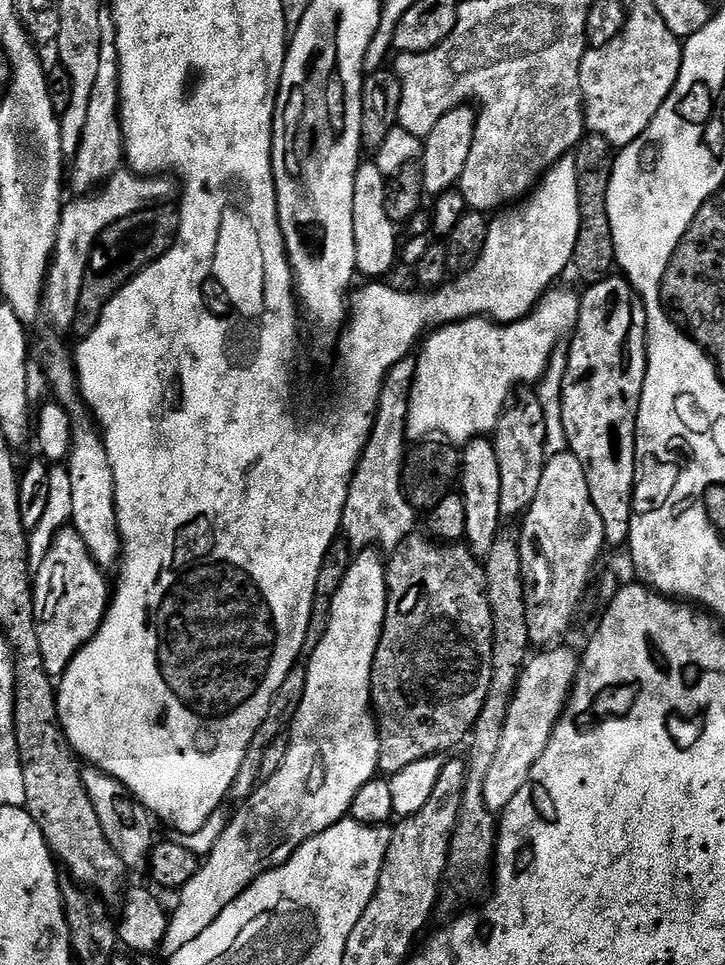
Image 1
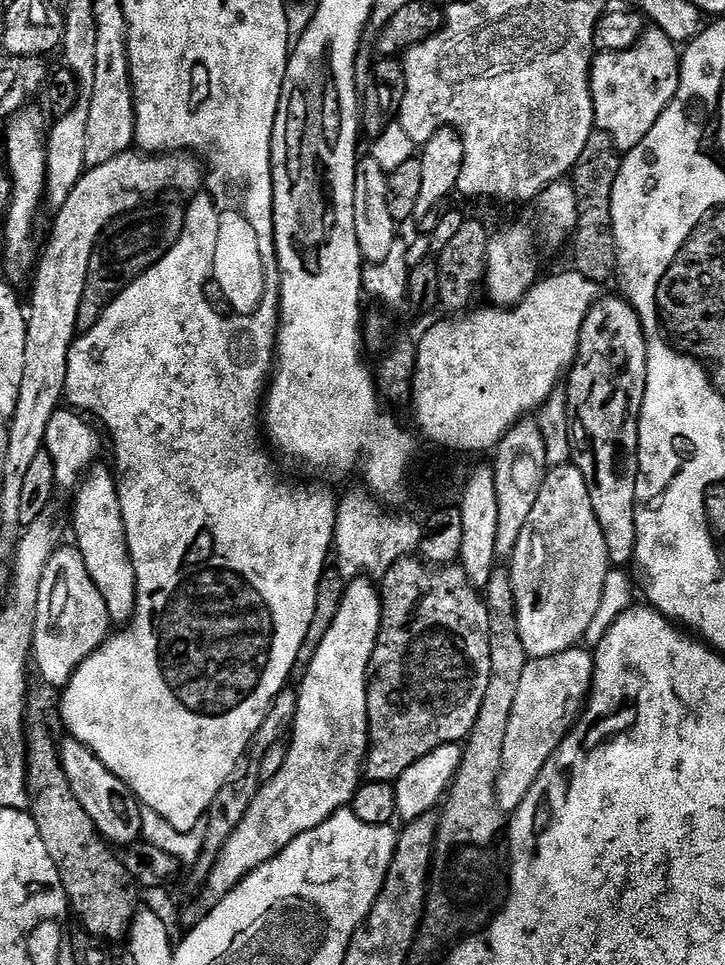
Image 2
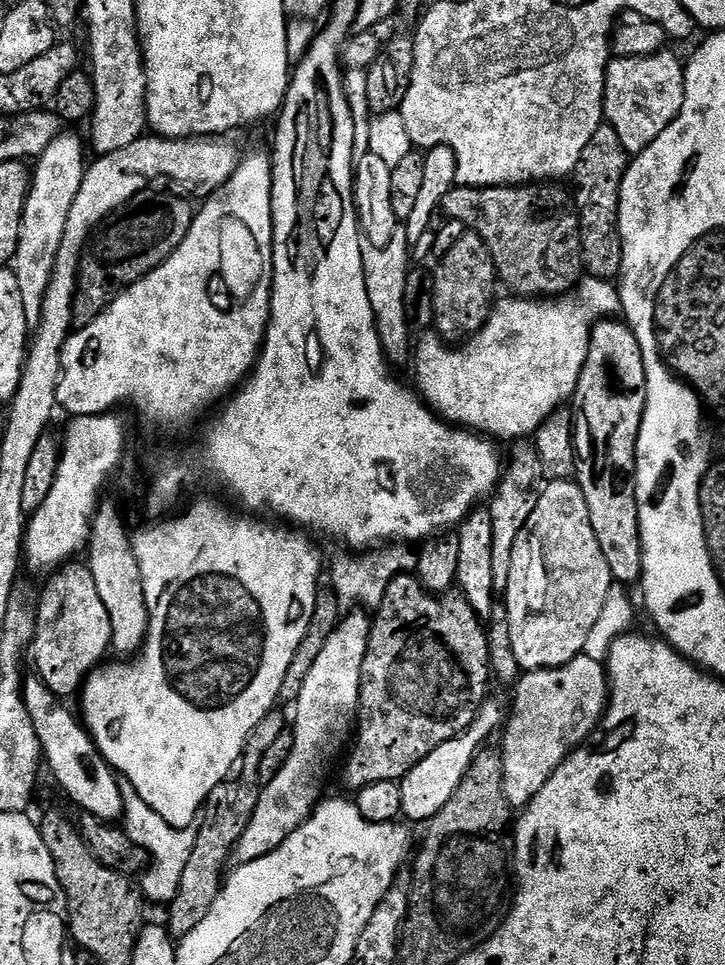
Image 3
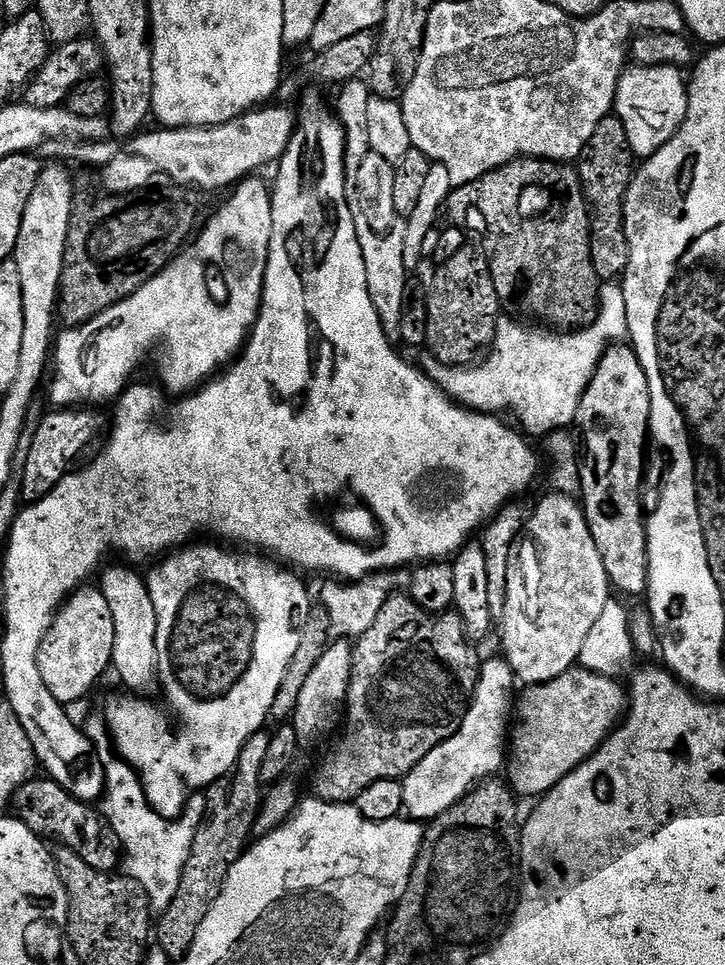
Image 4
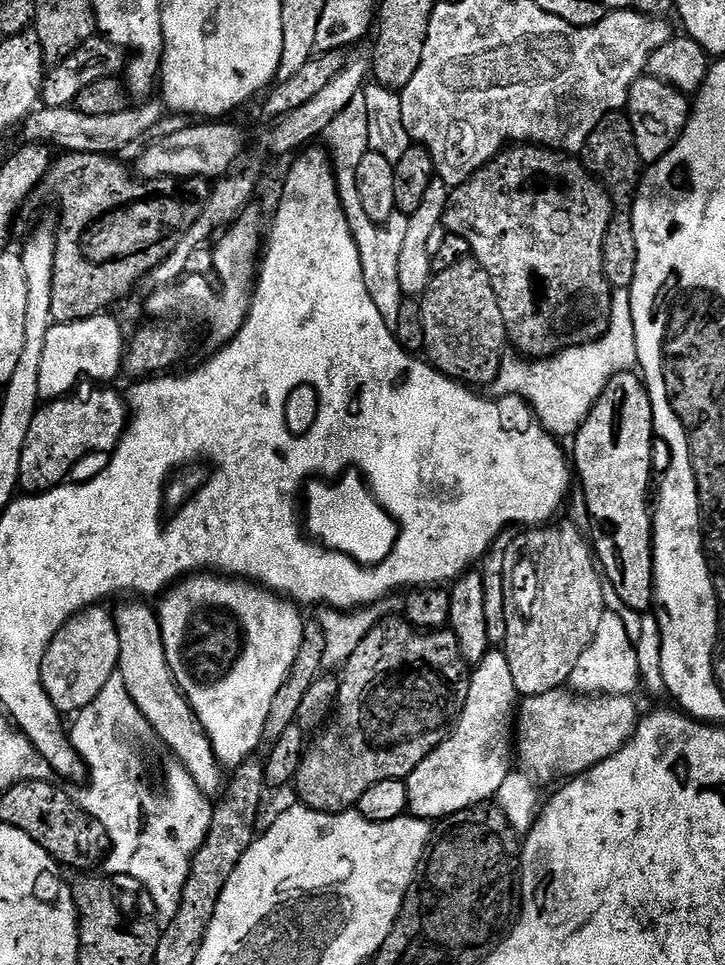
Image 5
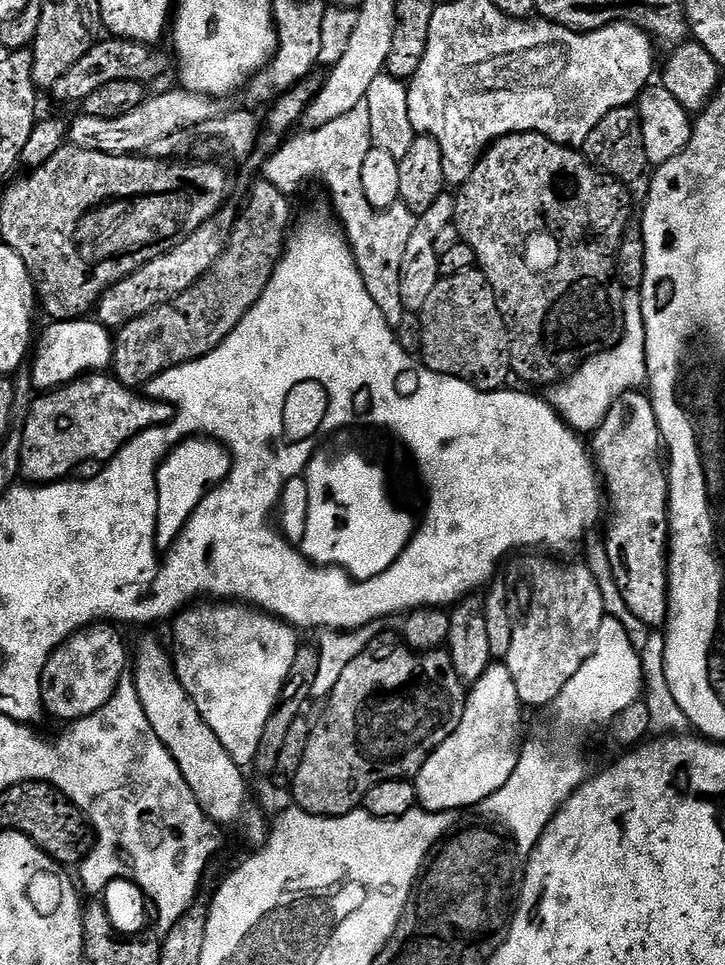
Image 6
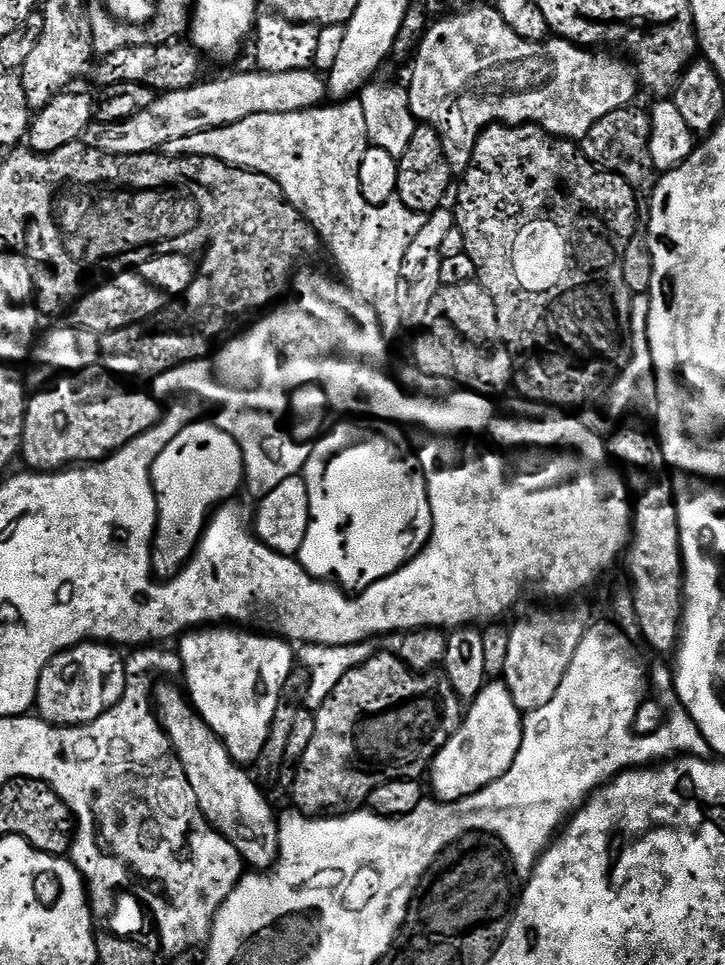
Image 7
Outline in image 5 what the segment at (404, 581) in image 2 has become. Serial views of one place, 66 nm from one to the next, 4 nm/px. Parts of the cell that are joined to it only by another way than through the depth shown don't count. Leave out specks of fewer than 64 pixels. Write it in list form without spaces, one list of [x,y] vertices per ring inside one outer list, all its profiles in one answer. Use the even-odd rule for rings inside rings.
[[[389,616],[376,624],[366,635],[366,638],[359,643],[354,654],[351,654],[350,658],[342,665],[343,672],[344,677],[339,677],[336,690],[336,703],[334,705],[334,720],[336,716],[336,724],[329,723],[319,733],[321,736],[313,744],[311,741],[310,747],[305,751],[302,762],[298,766],[294,781],[294,789],[296,788],[297,794],[300,795],[297,796],[299,803],[319,812],[337,813],[355,809],[359,805],[362,794],[366,794],[366,790],[370,790],[370,786],[374,786],[377,782],[386,782],[387,780],[407,781],[408,775],[452,733],[456,723],[460,720],[462,710],[466,706],[466,698],[470,690],[470,665],[462,658],[462,654],[458,650],[458,638],[454,638],[452,631],[425,632],[418,630],[400,616]]]

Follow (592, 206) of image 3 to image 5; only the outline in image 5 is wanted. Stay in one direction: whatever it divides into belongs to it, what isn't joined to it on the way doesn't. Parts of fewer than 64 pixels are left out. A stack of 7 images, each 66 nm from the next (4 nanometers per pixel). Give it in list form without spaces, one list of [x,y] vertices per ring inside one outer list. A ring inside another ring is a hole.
[[[623,111],[610,113],[602,118],[602,122],[598,122],[598,126],[594,126],[582,149],[582,163],[612,196],[612,225],[602,246],[606,278],[612,283],[613,289],[631,289],[634,266],[638,262],[638,246],[634,246],[632,202],[642,179],[642,161],[632,133],[632,123]]]

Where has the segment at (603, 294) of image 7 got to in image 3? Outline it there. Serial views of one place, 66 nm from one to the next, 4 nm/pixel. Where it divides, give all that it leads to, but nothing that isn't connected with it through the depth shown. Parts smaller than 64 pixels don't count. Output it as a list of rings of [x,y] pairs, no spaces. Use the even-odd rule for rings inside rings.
[[[556,182],[539,186],[501,186],[498,188],[452,188],[442,205],[443,215],[464,224],[465,229],[477,232],[486,242],[496,263],[499,283],[509,288],[516,298],[559,298],[577,287],[584,272],[580,249],[580,216],[576,213],[574,196]]]

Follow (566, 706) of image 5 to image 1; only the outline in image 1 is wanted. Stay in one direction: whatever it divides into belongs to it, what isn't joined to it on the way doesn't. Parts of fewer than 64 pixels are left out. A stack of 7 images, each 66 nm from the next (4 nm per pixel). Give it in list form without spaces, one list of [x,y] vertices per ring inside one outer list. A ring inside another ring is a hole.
[[[552,646],[531,657],[524,666],[520,681],[516,683],[516,693],[506,714],[506,726],[502,730],[502,742],[498,742],[498,754],[494,754],[494,764],[490,774],[484,779],[484,801],[493,814],[503,812],[504,807],[518,794],[528,781],[534,762],[546,750],[552,731],[568,705],[572,688],[576,685],[576,675],[580,673],[581,657],[564,646]]]

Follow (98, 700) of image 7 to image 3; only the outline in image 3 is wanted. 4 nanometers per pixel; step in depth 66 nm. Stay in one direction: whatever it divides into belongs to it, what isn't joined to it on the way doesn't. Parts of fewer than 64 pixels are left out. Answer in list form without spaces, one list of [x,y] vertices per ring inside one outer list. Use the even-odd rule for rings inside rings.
[[[76,563],[63,565],[38,599],[36,633],[30,649],[35,675],[61,698],[75,697],[83,689],[88,675],[105,663],[104,655],[109,655],[112,646],[110,614],[102,606],[90,570],[83,563]]]

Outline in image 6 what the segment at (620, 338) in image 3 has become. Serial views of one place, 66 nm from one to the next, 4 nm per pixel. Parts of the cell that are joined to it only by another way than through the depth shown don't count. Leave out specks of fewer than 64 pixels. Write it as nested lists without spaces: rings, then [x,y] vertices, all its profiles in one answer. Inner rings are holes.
[[[640,390],[624,392],[620,395],[620,397],[618,397],[614,402],[614,406],[610,406],[610,410],[606,414],[606,418],[598,426],[598,430],[591,433],[590,451],[592,453],[592,459],[596,465],[597,473],[602,477],[602,488],[606,493],[607,511],[608,508],[612,511],[609,516],[608,513],[606,516],[606,524],[608,520],[608,532],[605,531],[603,533],[603,540],[606,553],[609,554],[610,567],[613,571],[614,582],[617,583],[623,601],[626,602],[626,606],[629,607],[631,614],[634,614],[635,618],[640,618],[648,629],[663,629],[668,619],[668,551],[670,548],[670,533],[668,530],[668,474],[666,471],[665,461],[662,459],[662,437],[660,434],[660,427],[658,426],[658,418],[654,414],[654,406],[652,405],[651,399]]]

